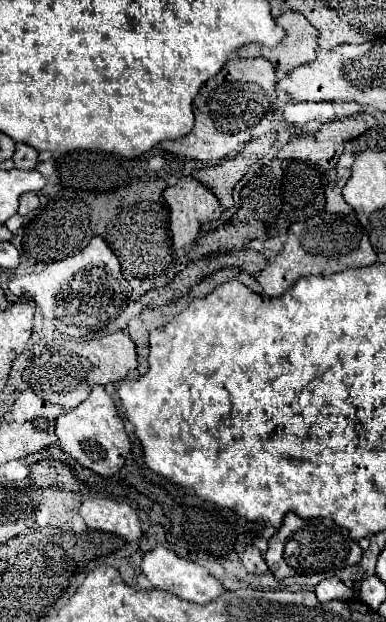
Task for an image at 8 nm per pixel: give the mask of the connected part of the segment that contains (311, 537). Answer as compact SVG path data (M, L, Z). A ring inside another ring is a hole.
M286 513L282 527L268 539L268 551L264 553L266 565L276 579L292 575L314 575L324 571L338 571L348 565L356 565L362 557L362 549L350 539L348 531L338 527L330 519L302 519L296 513Z

